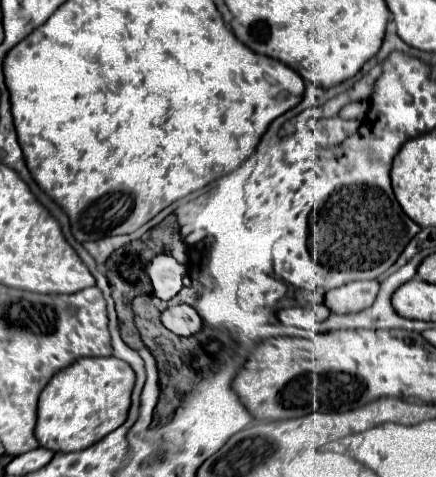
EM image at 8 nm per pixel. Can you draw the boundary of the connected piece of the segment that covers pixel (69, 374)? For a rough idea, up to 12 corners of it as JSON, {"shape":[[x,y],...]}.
{"shape":[[80,358],[38,400],[38,444],[74,452],[126,420],[134,370]]}

